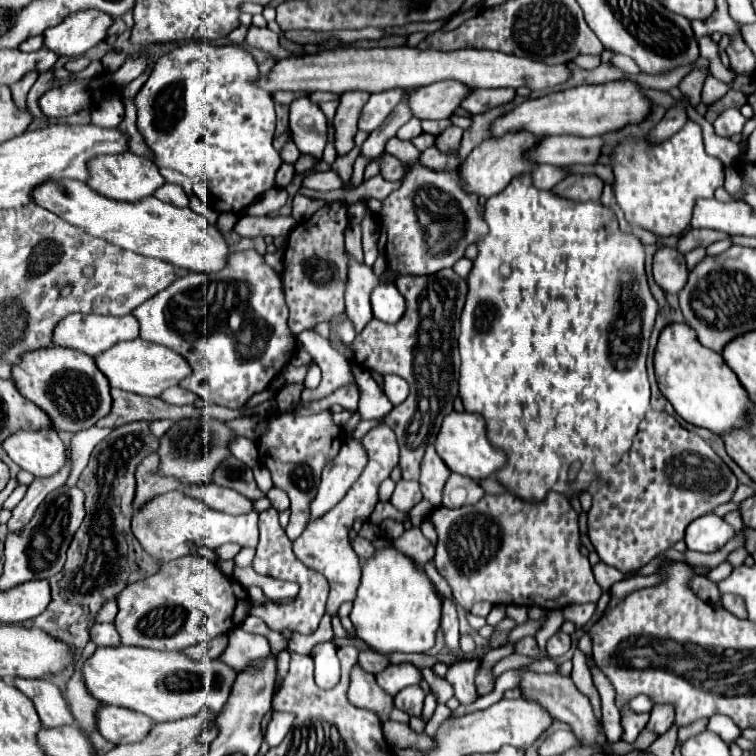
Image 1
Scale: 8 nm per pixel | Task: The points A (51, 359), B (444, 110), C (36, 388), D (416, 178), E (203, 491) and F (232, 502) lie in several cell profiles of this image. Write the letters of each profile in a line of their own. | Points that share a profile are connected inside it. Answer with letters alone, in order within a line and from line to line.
A C
B
D
E F

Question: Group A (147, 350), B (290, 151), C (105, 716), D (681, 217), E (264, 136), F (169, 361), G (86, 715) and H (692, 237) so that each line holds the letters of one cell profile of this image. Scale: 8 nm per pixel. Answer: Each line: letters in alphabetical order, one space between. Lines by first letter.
A F
B
C
D
E
G
H

